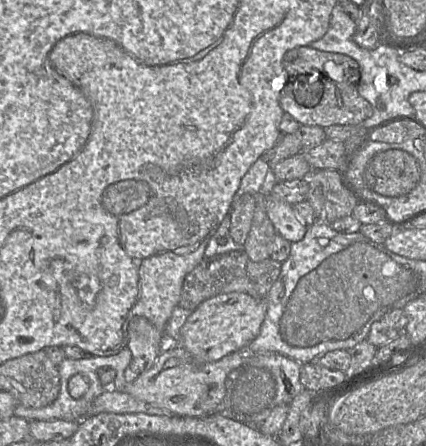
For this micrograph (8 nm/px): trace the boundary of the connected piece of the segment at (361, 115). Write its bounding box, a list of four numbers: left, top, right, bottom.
[279,46,372,128]

